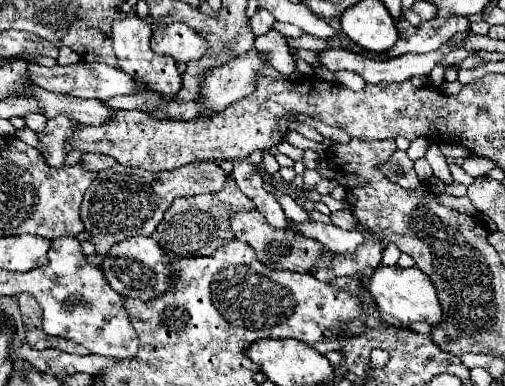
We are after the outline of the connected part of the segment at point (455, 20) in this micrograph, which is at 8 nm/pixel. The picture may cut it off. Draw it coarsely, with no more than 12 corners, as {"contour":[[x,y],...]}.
{"contour":[[462,16],[434,18],[420,28],[398,22],[400,38],[382,58],[434,52],[470,28]]}

